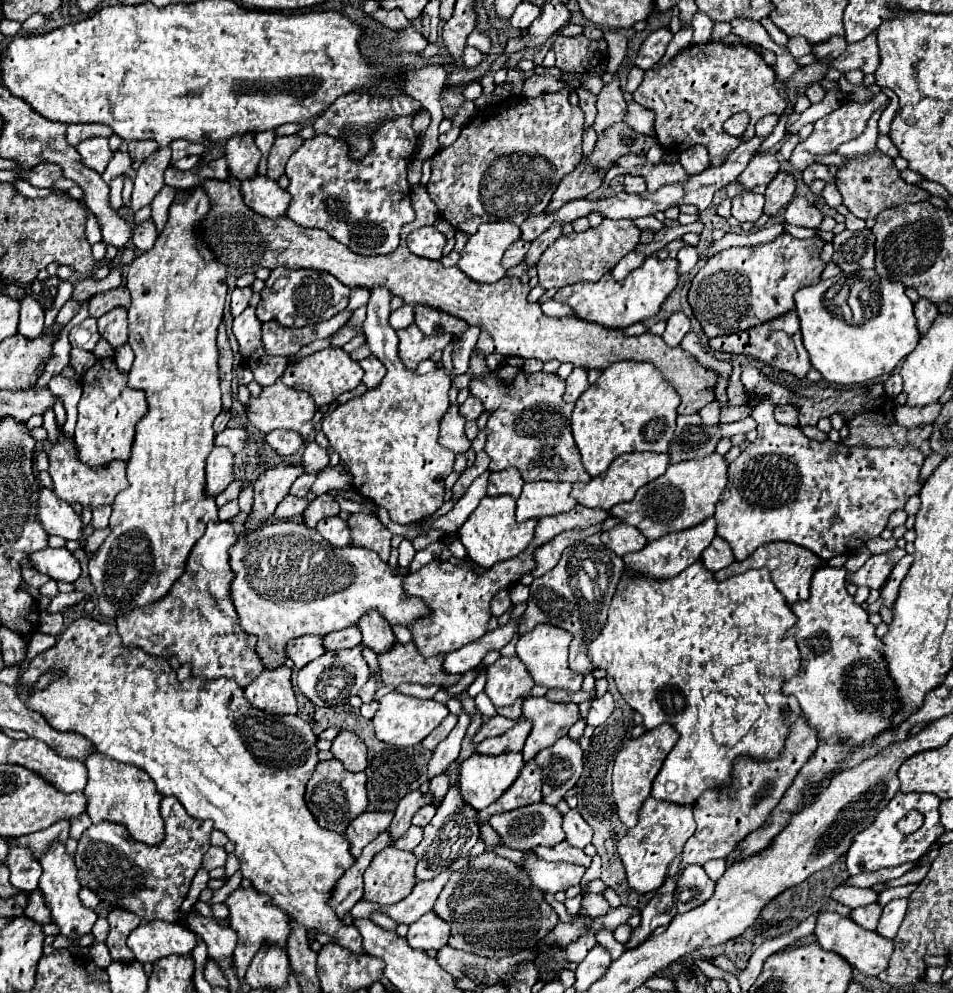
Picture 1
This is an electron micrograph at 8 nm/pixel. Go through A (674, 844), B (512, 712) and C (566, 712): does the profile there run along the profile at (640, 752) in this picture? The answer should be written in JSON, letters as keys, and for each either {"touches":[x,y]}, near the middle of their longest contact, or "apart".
{"A":{"touches":[639,812]},"B":"apart","C":"apart"}

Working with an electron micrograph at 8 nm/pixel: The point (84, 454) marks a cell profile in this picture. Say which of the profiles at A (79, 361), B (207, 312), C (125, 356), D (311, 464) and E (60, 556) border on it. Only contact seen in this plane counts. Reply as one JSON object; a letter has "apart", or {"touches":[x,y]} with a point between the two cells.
{"A":{"touches":[89,368]},"B":{"touches":[141,418]},"C":{"touches":[117,367]},"D":"apart","E":"apart"}

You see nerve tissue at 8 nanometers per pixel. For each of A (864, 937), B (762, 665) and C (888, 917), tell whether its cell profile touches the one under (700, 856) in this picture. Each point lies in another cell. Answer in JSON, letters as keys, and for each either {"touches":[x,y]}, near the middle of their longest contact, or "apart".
{"A":"apart","B":{"touches":[752,758]},"C":"apart"}

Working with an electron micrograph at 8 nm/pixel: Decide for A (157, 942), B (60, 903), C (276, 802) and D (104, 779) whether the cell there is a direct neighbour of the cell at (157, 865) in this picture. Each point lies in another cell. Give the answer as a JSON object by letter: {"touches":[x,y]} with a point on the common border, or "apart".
{"A":{"touches":[160,919]},"B":{"touches":[76,871]},"C":{"touches":[187,811]},"D":{"touches":[133,837]}}

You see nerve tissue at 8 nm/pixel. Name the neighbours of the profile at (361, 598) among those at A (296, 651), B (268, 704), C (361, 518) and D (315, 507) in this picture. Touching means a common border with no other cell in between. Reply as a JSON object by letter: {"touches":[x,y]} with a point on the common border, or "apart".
{"A":{"touches":[297,638]},"B":{"touches":[275,668]},"C":{"touches":[372,550]},"D":{"touches":[308,525]}}

